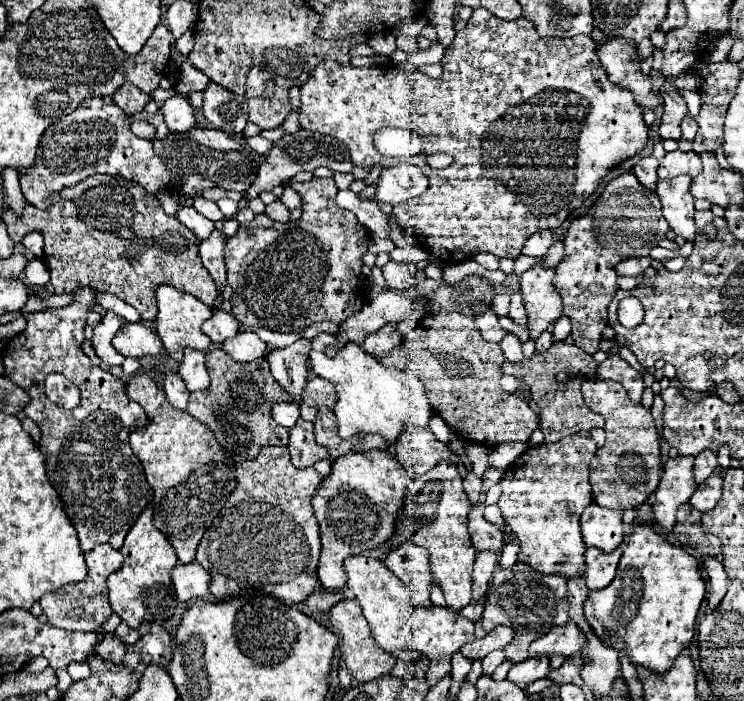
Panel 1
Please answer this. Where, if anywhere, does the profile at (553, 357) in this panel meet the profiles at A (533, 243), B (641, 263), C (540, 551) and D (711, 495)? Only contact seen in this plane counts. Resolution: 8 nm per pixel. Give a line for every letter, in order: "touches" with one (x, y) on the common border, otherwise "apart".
A: apart
B: apart
C: touches (565, 436)
D: apart

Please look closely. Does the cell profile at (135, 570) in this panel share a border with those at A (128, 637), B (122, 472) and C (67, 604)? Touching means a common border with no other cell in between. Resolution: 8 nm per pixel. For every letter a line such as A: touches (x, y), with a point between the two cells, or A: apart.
A: touches (134, 628)
B: touches (132, 526)
C: touches (107, 579)

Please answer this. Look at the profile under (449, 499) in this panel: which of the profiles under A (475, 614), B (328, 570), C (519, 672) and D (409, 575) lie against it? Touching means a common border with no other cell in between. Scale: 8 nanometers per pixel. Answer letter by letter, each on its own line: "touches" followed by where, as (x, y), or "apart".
A: touches (465, 606)
B: touches (402, 503)
C: apart
D: touches (428, 557)

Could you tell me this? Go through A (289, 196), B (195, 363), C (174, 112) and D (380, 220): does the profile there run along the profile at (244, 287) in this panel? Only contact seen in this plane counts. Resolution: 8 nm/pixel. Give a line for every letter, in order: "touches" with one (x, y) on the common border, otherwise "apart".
A: touches (295, 192)
B: apart
C: apart
D: touches (353, 214)

